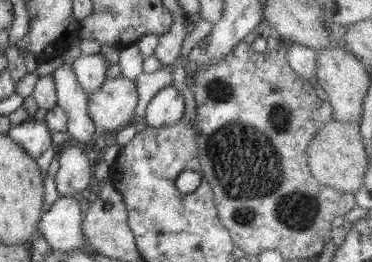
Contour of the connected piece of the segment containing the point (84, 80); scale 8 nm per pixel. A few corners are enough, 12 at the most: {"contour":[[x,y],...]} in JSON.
{"contour":[[83,54],[71,65],[86,94],[102,88],[110,71],[100,54]]}

